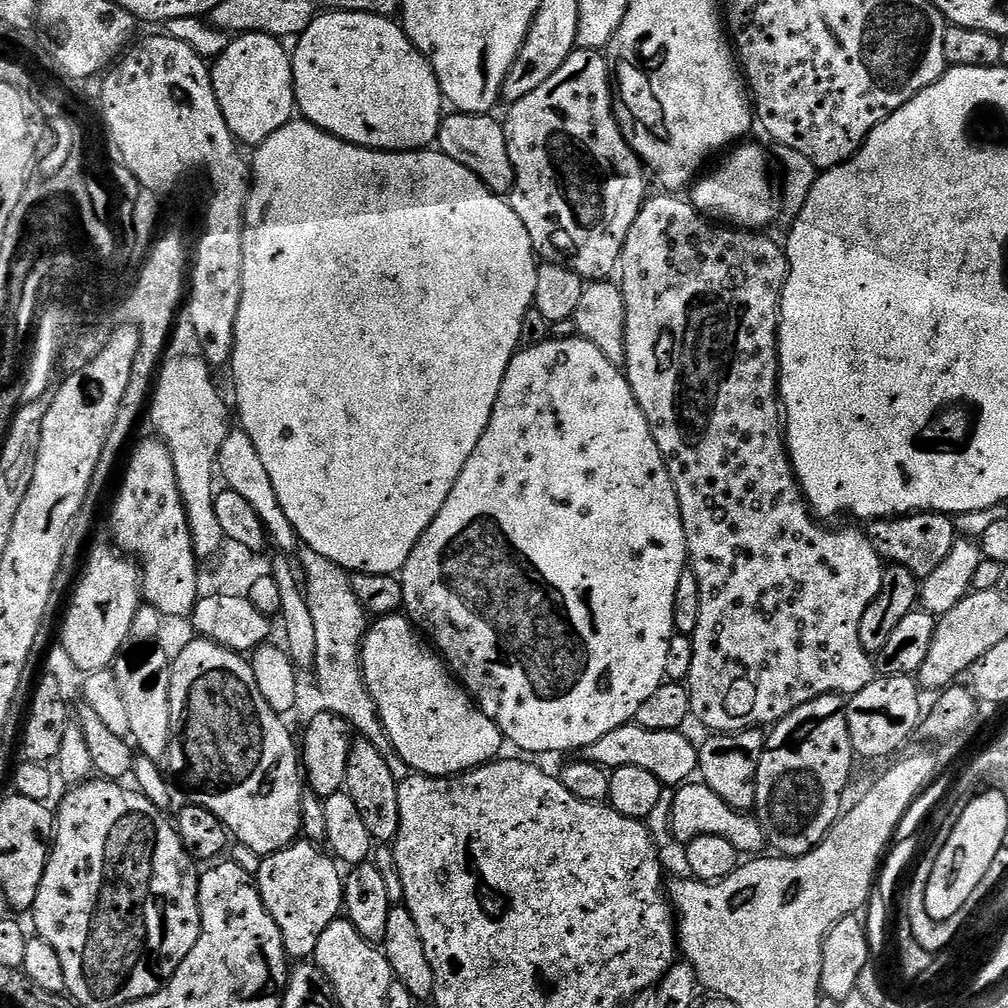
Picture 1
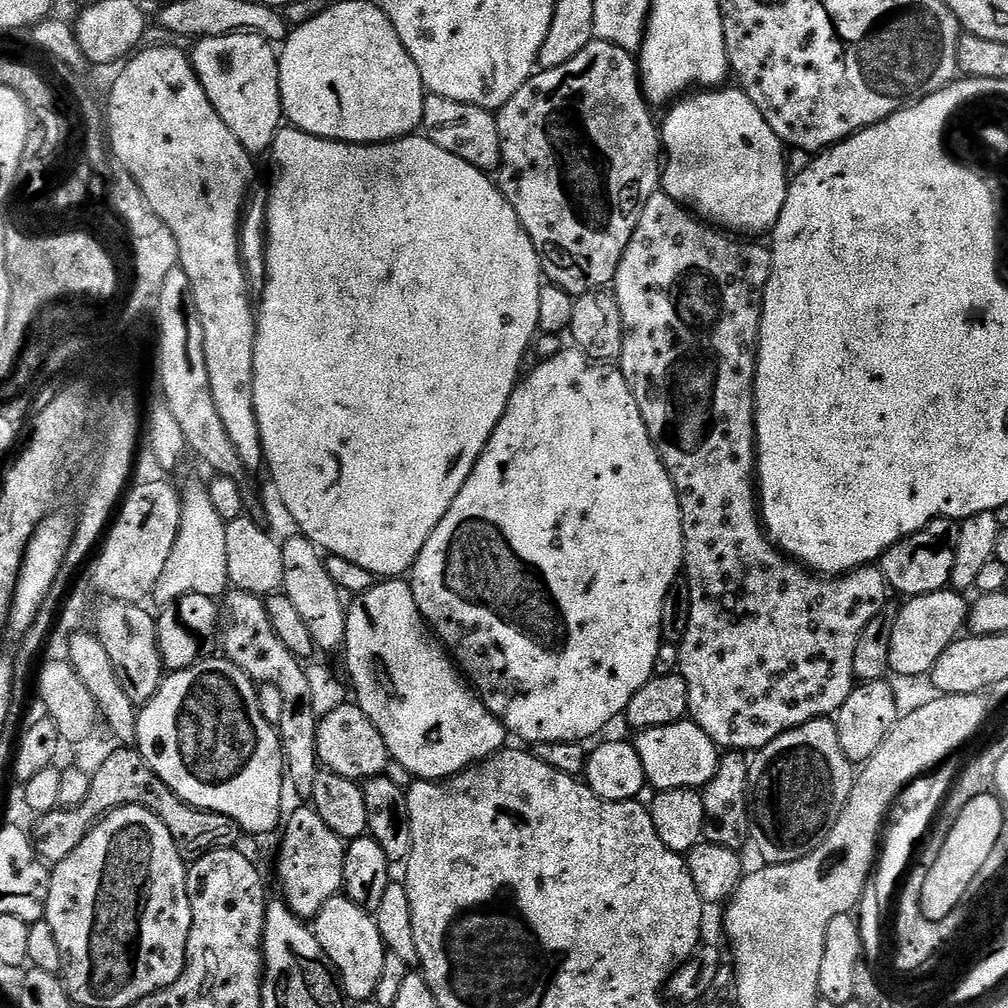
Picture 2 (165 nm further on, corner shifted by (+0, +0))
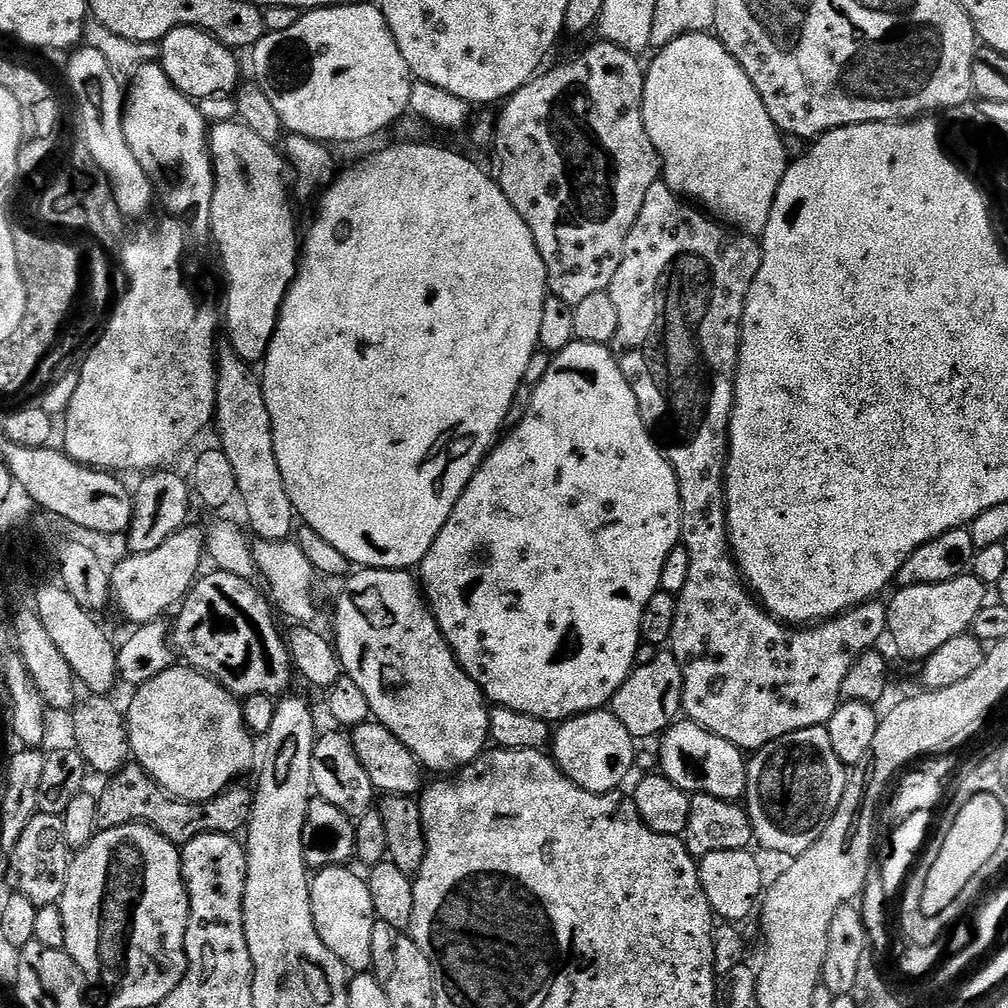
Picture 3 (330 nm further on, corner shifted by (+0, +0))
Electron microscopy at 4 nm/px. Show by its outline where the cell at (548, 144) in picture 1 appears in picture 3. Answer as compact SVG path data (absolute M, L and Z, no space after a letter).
M597 42L593 48L585 50L581 56L576 56L573 60L568 61L566 64L560 65L558 68L552 69L550 72L547 70L541 71L539 74L533 76L530 83L522 86L514 95L508 97L503 101L502 107L499 109L500 116L495 117L496 121L496 134L494 137L494 149L496 148L496 172L494 171L495 179L498 181L502 194L506 194L506 198L510 202L510 206L514 206L514 210L518 210L518 214L522 218L522 222L526 222L526 226L530 230L530 234L534 238L534 242L538 246L538 254L542 254L542 262L548 271L548 291L553 296L562 298L562 302L575 306L578 302L582 302L582 298L587 298L590 294L598 294L599 292L607 292L608 287L614 282L614 274L618 274L618 266L622 266L622 258L626 250L626 238L630 234L630 230L634 226L634 222L638 218L638 214L642 210L642 202L646 202L646 190L650 190L650 186L654 186L661 179L662 165L660 163L660 156L656 153L654 142L650 142L650 134L646 134L646 126L644 125L644 74L645 69L640 68L640 60L635 55L632 55L625 49L617 45L605 42Z

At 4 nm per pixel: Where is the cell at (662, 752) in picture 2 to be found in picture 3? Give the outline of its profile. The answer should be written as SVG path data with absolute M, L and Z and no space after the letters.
M677 722L663 733L660 742L659 771L682 791L733 802L747 793L748 760L745 753L726 742L726 738L718 738L718 734L710 734L710 730L691 722Z

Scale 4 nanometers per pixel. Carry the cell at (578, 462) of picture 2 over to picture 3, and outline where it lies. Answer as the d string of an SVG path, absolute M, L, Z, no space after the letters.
M576 340L555 353L545 377L533 387L526 418L522 418L522 422L518 422L511 431L484 457L472 475L472 481L458 498L450 518L446 518L446 526L442 526L438 538L434 538L434 546L430 546L424 561L419 564L418 576L422 581L426 603L445 642L452 647L456 661L485 697L493 705L502 708L549 722L563 722L571 716L607 709L614 694L618 694L622 682L626 682L633 668L637 667L642 643L642 614L646 610L646 602L650 602L650 598L661 591L664 567L682 540L680 491L670 462L660 453L659 446L644 424L632 384L626 382L613 349L607 344Z

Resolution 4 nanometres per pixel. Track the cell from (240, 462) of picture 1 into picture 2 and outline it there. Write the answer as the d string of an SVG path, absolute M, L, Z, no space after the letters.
M303 534L285 539L281 547L284 562L284 595L297 607L298 614L302 615L303 622L309 627L310 636L321 651L341 649L345 638L346 606L344 601L342 602L344 598L340 589L325 569L325 559L321 551Z

